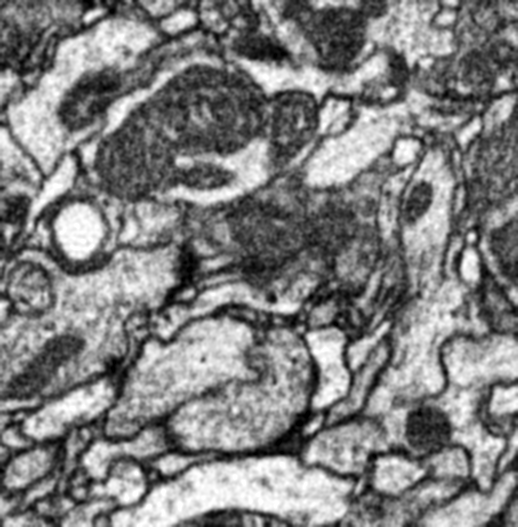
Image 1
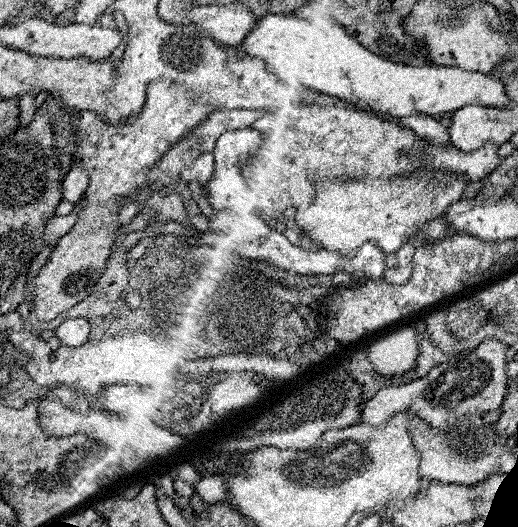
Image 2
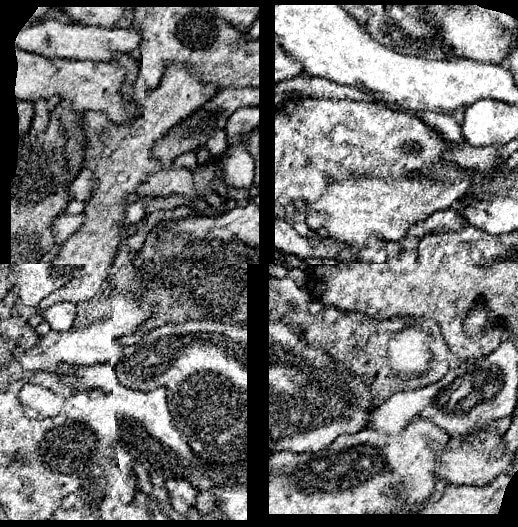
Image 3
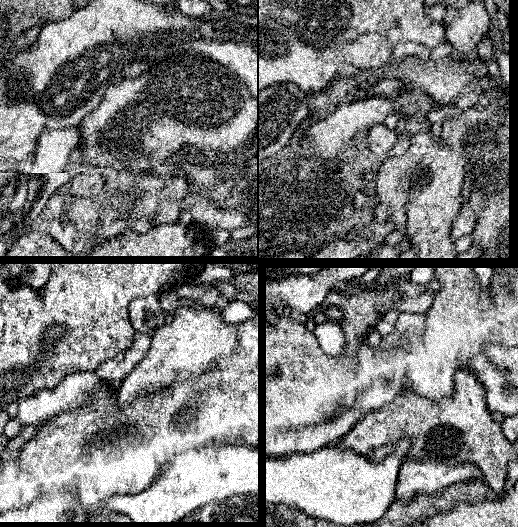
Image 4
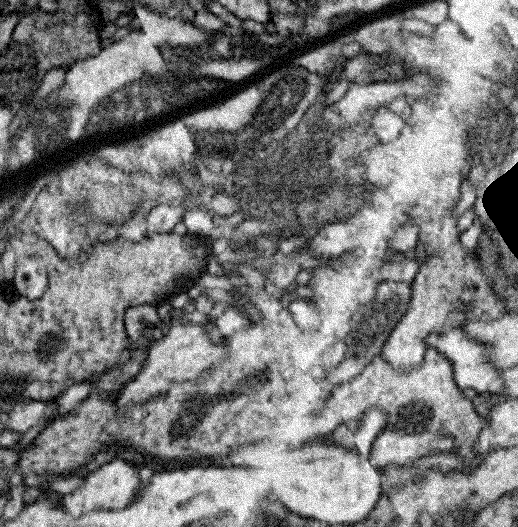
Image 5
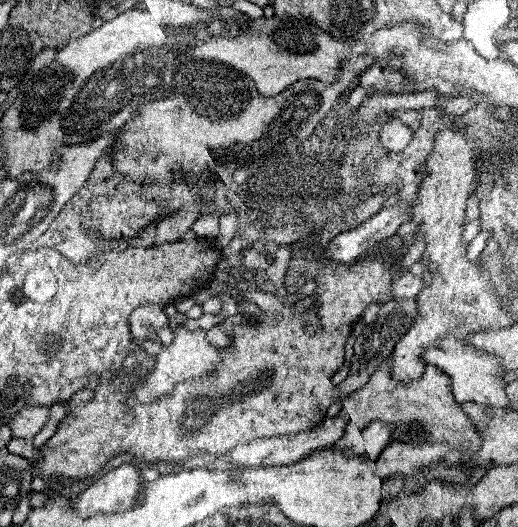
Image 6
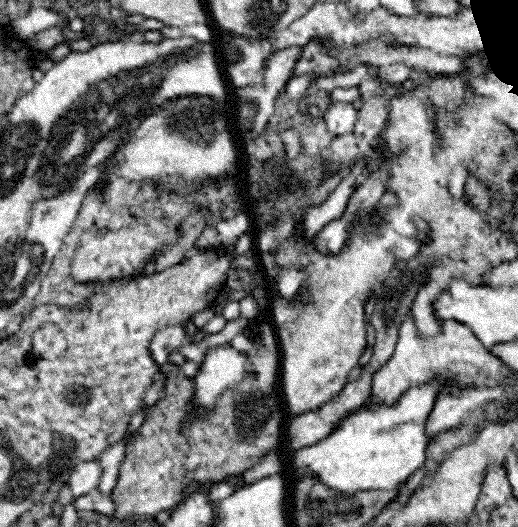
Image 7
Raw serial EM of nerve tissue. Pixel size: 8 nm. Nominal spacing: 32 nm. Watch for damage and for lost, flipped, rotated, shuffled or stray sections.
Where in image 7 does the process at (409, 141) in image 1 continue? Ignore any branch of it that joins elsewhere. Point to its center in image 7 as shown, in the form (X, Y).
(341, 118)

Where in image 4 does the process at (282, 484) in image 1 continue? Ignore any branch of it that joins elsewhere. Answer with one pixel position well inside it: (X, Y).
(346, 489)

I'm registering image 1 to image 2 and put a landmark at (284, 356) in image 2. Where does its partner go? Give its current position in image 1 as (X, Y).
(214, 207)

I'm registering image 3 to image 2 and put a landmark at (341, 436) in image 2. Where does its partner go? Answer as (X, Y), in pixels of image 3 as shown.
(355, 441)

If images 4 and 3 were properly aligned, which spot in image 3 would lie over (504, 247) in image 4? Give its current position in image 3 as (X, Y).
(36, 187)

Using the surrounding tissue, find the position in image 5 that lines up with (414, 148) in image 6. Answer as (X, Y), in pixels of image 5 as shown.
(406, 140)

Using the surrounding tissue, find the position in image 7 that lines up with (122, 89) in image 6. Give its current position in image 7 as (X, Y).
(87, 129)

